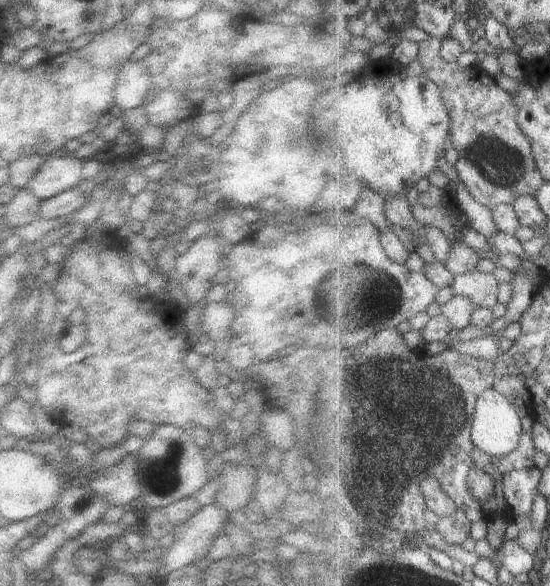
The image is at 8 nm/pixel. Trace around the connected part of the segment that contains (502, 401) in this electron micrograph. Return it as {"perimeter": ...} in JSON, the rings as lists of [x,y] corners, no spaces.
{"perimeter":[[[484,391],[477,400],[474,411],[474,422],[472,423],[472,440],[475,445],[493,457],[509,459],[519,445],[523,433],[521,427],[521,417],[517,414],[517,409],[513,403],[500,391]]]}

